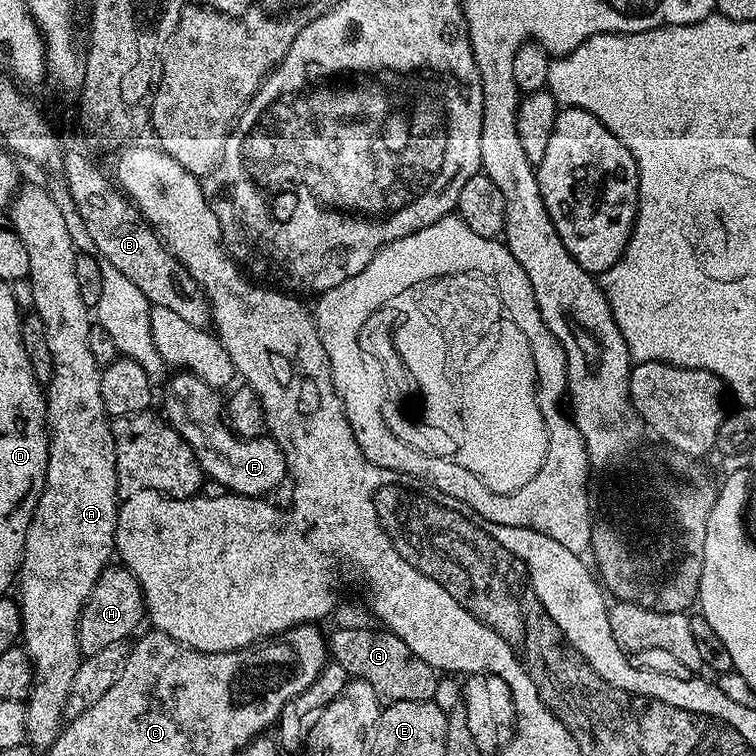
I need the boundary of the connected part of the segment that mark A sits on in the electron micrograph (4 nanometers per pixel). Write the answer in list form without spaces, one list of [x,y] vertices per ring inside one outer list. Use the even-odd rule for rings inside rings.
[[[25,183],[12,197],[10,205],[10,219],[18,238],[26,246],[26,254],[30,254],[30,270],[28,271],[28,280],[32,284],[32,304],[35,315],[42,318],[42,326],[46,326],[46,342],[50,346],[50,354],[54,358],[54,374],[52,381],[46,386],[46,427],[48,430],[48,465],[46,466],[46,478],[44,479],[44,489],[38,498],[38,506],[32,515],[30,526],[26,530],[26,546],[24,547],[24,557],[20,563],[18,573],[18,588],[20,584],[20,596],[18,603],[20,605],[20,620],[22,623],[22,647],[28,653],[28,658],[32,662],[32,689],[28,692],[26,701],[26,740],[33,749],[47,750],[57,736],[60,729],[65,723],[64,707],[68,701],[70,690],[74,686],[74,674],[78,674],[78,666],[81,662],[80,647],[78,646],[78,622],[84,609],[84,603],[90,598],[90,590],[98,582],[98,578],[104,573],[104,569],[109,567],[116,550],[116,519],[120,509],[120,500],[116,490],[116,451],[114,450],[114,438],[112,437],[112,425],[108,411],[104,408],[102,402],[102,390],[100,389],[101,365],[94,362],[90,354],[90,330],[93,321],[90,319],[90,309],[84,305],[81,296],[78,294],[78,281],[74,275],[74,262],[77,258],[77,250],[70,240],[69,231],[66,230],[65,219],[58,210],[54,198],[49,196],[47,187],[39,188],[36,184]]]

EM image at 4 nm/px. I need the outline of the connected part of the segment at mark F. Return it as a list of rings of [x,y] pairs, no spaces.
[[[191,374],[183,375],[176,376],[173,380],[171,377],[163,389],[164,419],[187,440],[209,481],[221,484],[224,487],[221,489],[238,496],[267,497],[282,482],[284,476],[288,475],[284,452],[267,435],[262,435],[257,440],[240,439],[225,421],[221,393]]]

